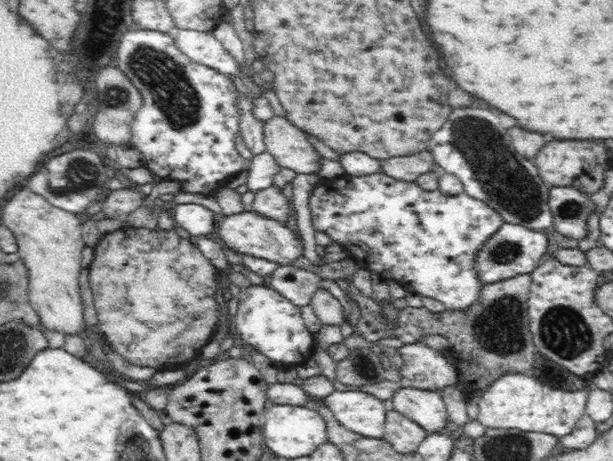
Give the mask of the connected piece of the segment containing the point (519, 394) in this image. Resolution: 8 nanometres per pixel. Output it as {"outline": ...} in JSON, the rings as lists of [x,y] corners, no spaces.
{"outline":[[[506,373],[485,388],[477,414],[486,428],[517,428],[523,432],[540,432],[561,438],[571,432],[580,416],[586,413],[589,392],[593,386],[575,391],[553,388],[535,376]]]}

